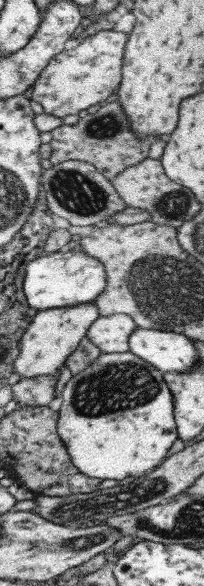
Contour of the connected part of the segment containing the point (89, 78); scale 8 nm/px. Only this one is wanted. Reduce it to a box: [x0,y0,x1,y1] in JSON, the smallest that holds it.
[30,30,126,118]

